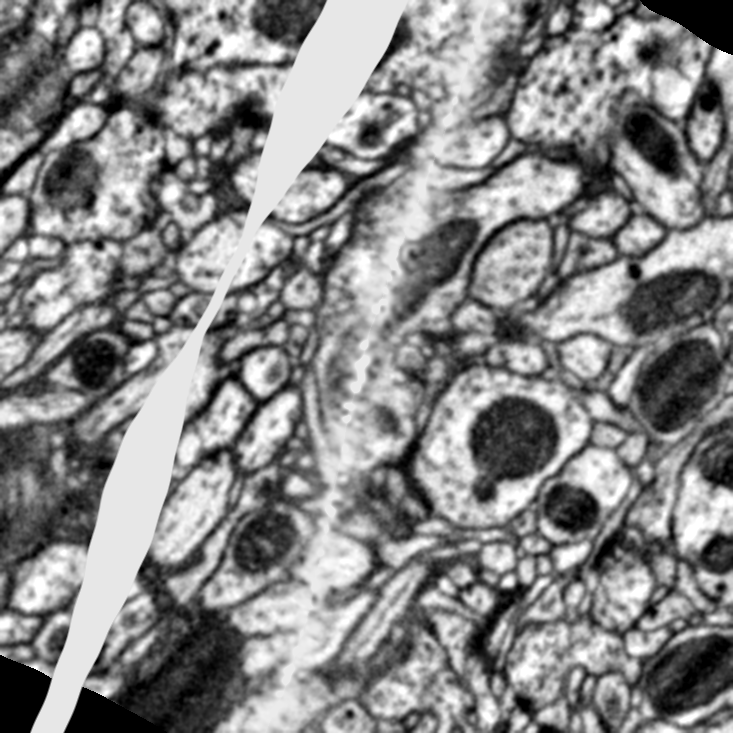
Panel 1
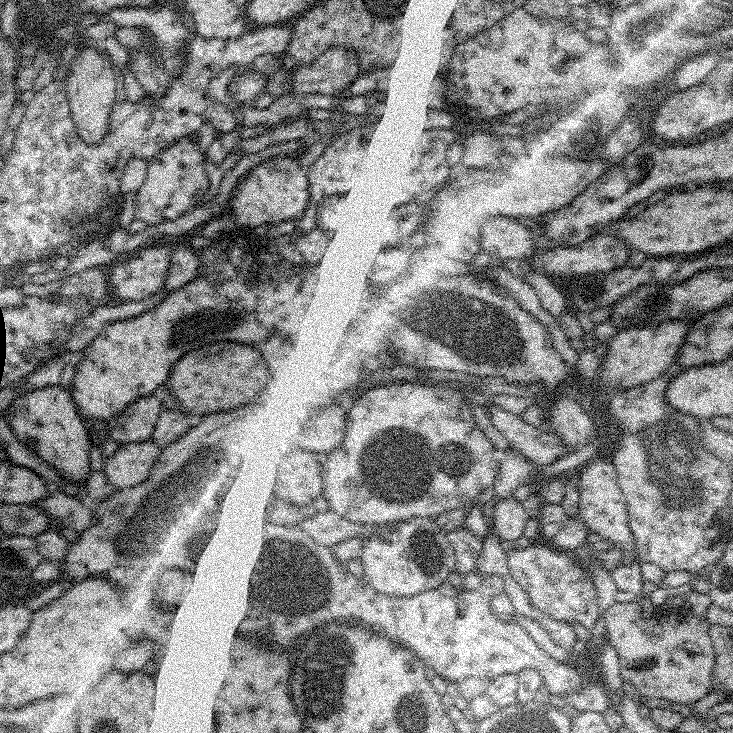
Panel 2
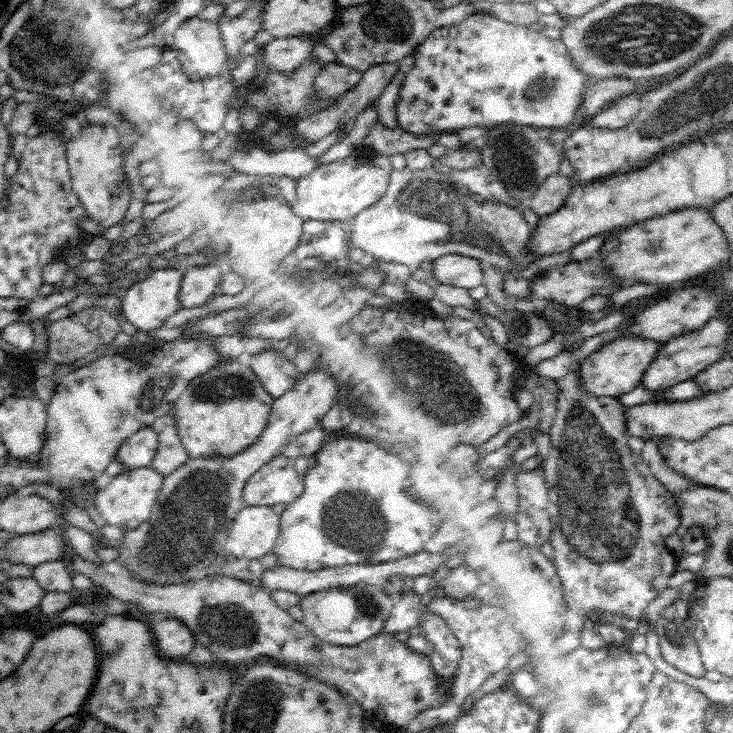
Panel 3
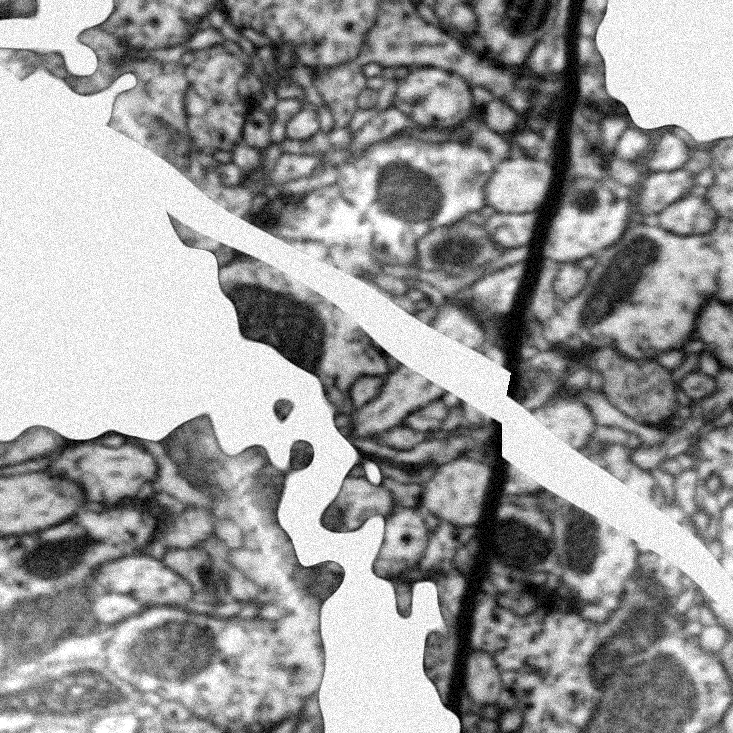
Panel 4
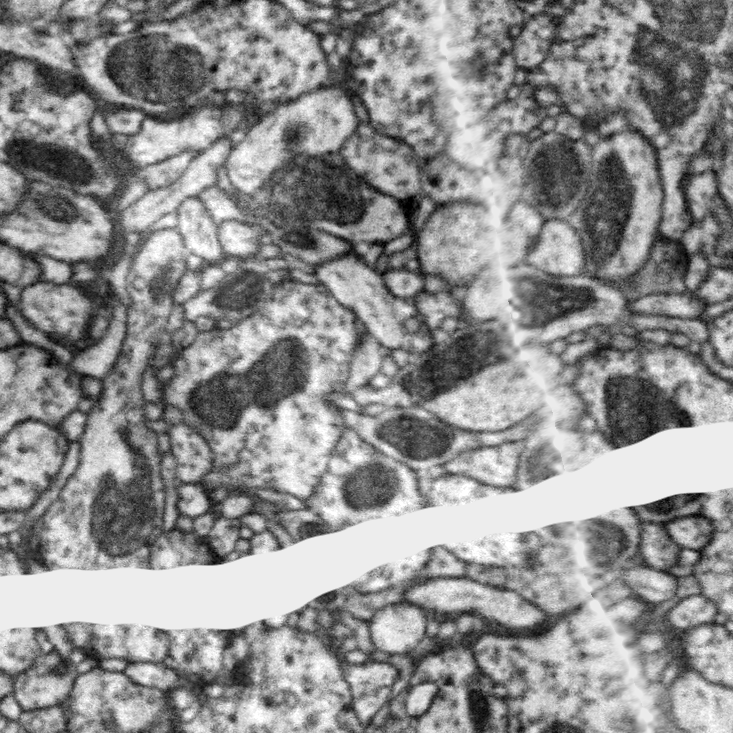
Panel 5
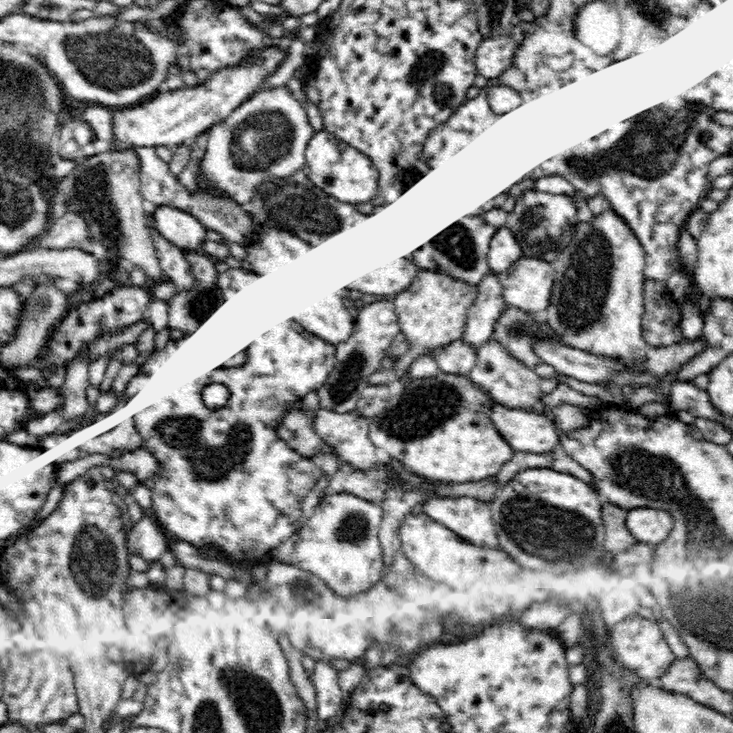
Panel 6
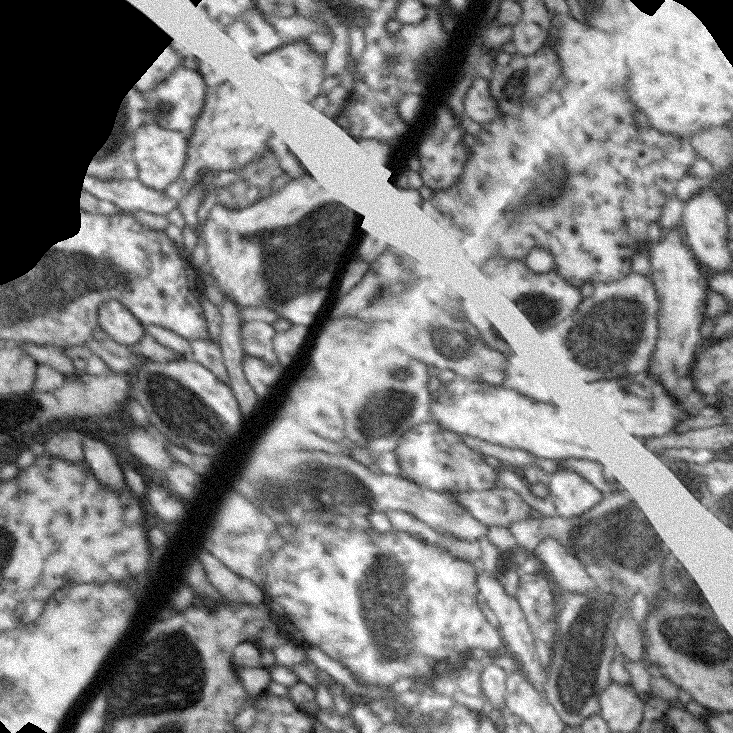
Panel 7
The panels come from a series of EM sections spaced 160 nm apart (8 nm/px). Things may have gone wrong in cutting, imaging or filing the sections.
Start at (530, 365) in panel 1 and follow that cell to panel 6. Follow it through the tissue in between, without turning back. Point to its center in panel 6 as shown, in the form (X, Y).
(469, 518)

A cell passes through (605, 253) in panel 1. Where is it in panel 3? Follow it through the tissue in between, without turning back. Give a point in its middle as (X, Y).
(172, 456)

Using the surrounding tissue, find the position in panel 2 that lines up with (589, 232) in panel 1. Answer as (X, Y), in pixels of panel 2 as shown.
(145, 426)

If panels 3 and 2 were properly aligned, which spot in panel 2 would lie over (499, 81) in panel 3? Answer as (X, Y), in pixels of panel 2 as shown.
(549, 67)

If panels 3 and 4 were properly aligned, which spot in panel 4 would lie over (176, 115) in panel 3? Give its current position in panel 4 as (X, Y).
(499, 617)

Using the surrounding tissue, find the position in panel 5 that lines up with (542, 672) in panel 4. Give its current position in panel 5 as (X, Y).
(583, 35)

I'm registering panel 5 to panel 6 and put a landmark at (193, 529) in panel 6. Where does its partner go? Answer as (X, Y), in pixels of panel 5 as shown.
(219, 490)

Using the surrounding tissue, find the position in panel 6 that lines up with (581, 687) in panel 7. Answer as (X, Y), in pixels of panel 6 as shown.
(16, 332)

